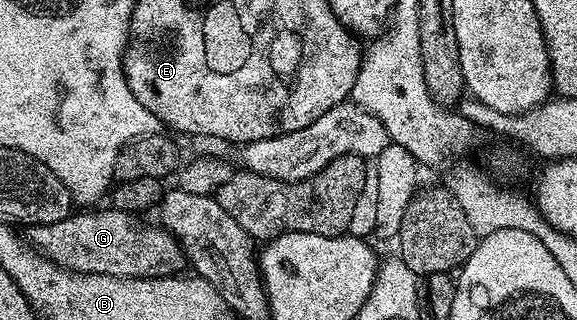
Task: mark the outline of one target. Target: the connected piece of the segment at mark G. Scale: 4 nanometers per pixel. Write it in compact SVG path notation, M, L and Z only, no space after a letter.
M100 208L85 209L88 210L85 214L73 212L66 220L58 220L58 224L27 227L27 241L35 246L39 254L76 274L109 274L115 278L171 278L183 271L180 269L186 266L184 250L180 241L163 226L139 226L133 215L126 214L123 210L96 209Z

